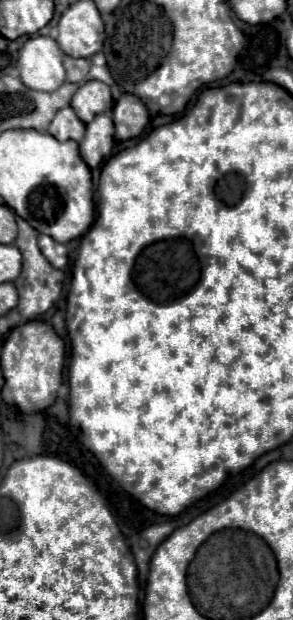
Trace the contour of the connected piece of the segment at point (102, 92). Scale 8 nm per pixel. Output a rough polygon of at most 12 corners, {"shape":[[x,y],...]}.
{"shape":[[82,84],[72,108],[82,122],[112,108],[108,84]]}

